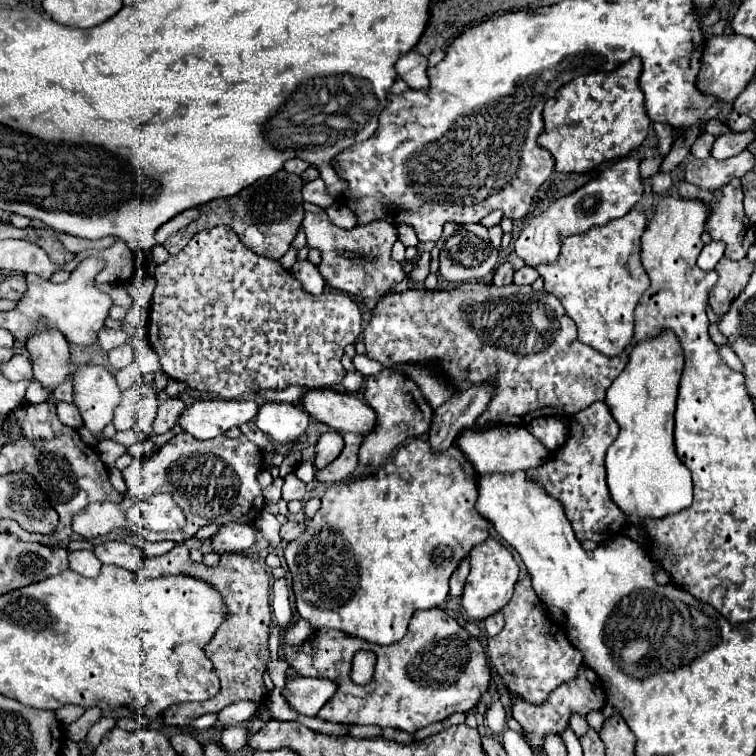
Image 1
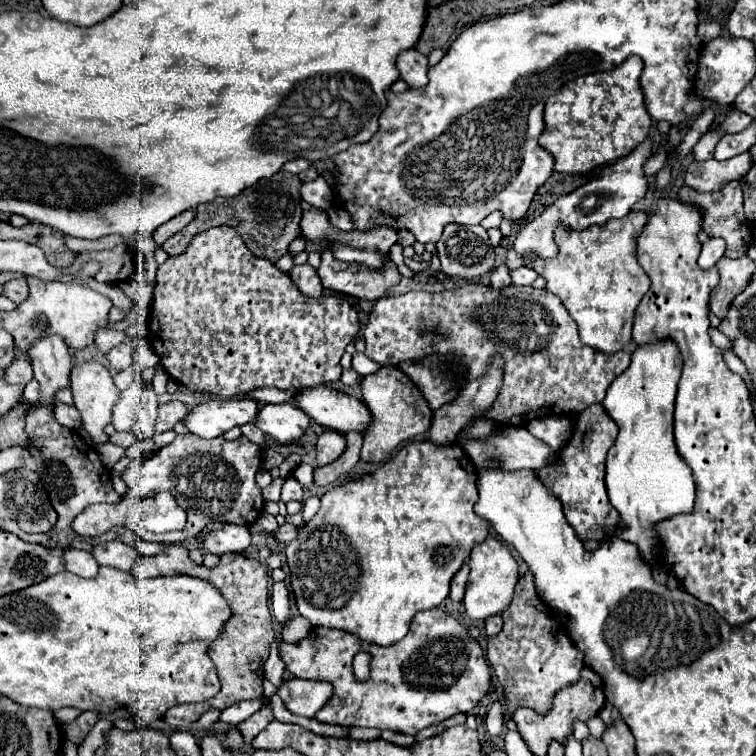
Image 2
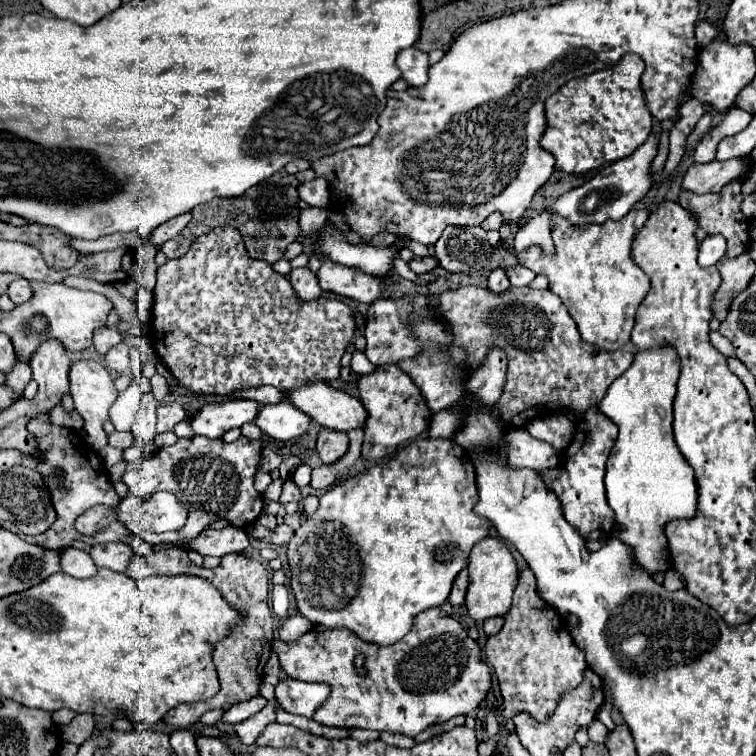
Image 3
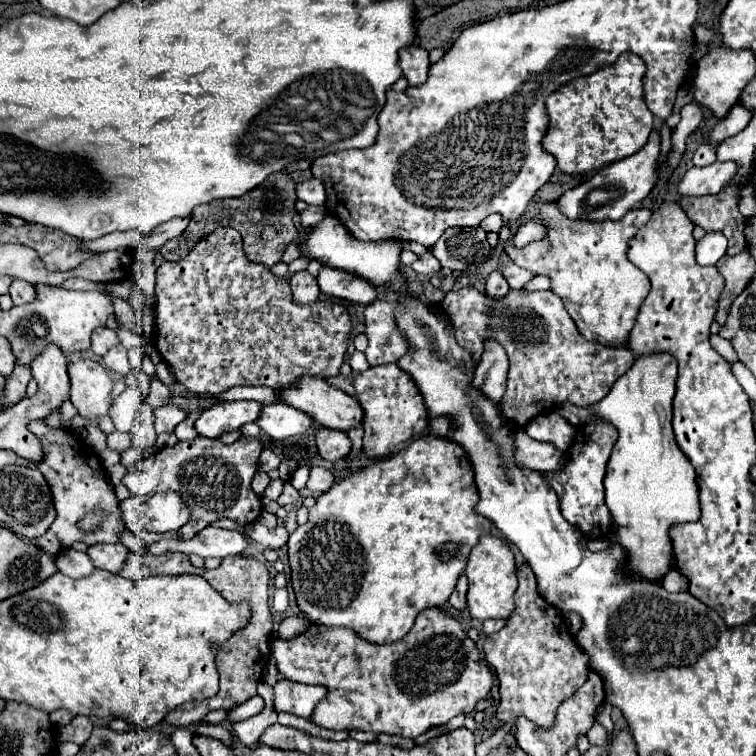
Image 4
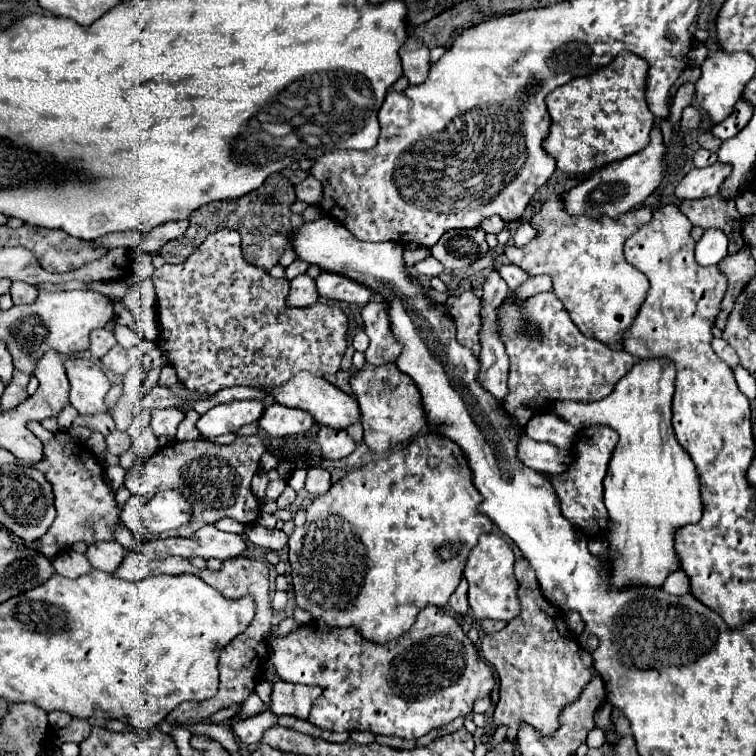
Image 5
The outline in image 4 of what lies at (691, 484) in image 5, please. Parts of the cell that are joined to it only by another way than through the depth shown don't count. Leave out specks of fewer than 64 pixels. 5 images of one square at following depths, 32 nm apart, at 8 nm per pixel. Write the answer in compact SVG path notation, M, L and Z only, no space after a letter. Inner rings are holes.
M670 352L642 354L636 358L632 368L614 382L608 396L604 396L604 400L600 400L596 406L572 408L572 404L562 404L558 408L560 414L576 427L587 424L593 419L602 419L608 420L618 428L620 436L618 442L614 444L612 456L608 460L606 478L604 478L606 504L612 512L614 534L616 534L614 540L626 548L628 564L632 564L632 572L640 572L640 576L648 576L650 580L658 580L670 568L674 568L668 528L676 522L698 520L700 514L696 472L688 462L688 458L680 452L672 432L672 400L676 392L676 378L678 378L678 362Z

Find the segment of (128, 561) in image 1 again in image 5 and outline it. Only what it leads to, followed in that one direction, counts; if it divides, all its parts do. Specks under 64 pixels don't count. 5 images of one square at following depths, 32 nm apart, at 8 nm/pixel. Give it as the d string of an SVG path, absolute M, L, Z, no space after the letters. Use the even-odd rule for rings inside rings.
M100 542L88 546L86 556L94 568L104 572L116 572L126 558L126 548L118 542Z

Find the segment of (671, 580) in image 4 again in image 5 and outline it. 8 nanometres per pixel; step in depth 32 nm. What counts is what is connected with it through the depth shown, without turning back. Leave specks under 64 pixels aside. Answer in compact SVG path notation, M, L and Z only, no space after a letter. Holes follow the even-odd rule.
M675 571L666 578L663 589L669 594L676 596L690 593L689 578L684 571Z

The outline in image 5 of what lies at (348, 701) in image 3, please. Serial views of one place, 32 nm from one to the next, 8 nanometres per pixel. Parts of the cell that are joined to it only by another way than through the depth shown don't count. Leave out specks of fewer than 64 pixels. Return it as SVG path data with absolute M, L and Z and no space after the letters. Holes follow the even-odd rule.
M436 606L424 608L406 636L386 644L368 642L354 628L332 628L312 620L286 638L276 636L270 642L270 658L280 680L314 684L324 690L324 696L312 706L308 722L334 732L364 730L416 740L432 728L446 726L458 716L472 714L474 702L486 698L494 688L492 670L480 660L478 650L462 632L460 624Z

